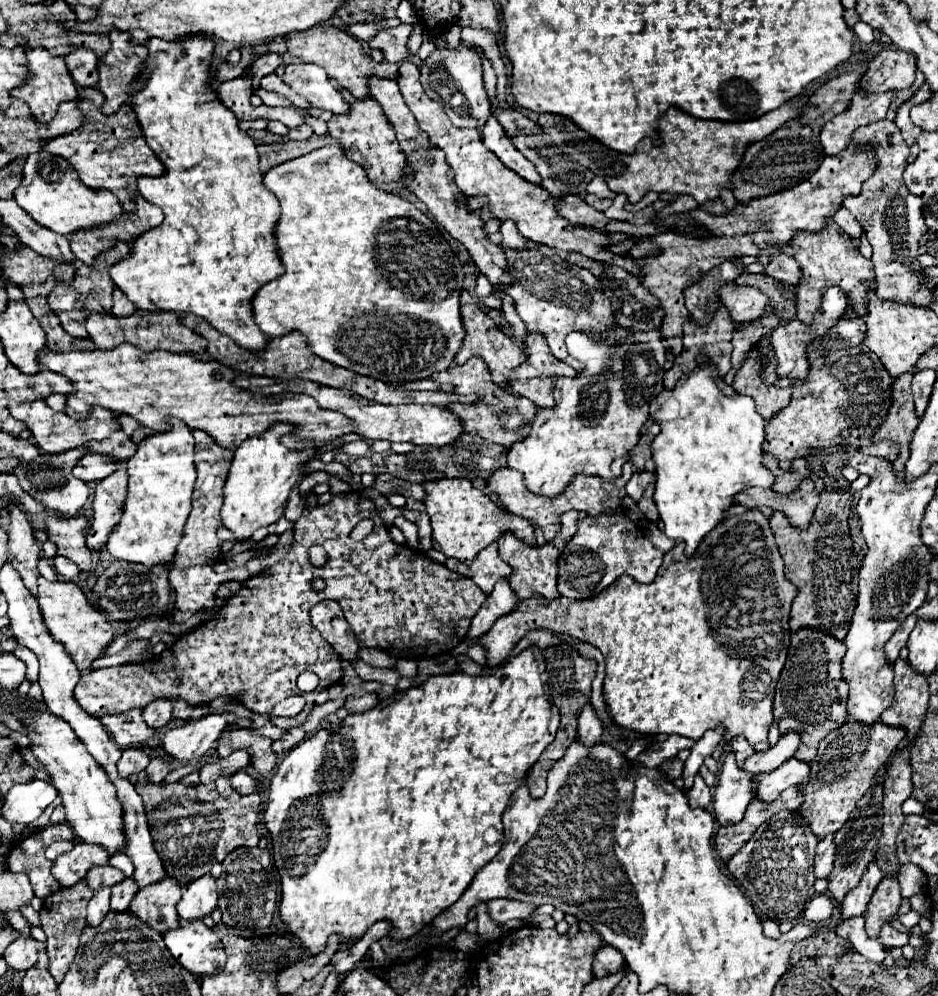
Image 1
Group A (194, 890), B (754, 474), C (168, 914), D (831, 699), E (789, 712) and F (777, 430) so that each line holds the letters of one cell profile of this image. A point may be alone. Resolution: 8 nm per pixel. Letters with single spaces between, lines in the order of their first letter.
A
B
C
D E
F

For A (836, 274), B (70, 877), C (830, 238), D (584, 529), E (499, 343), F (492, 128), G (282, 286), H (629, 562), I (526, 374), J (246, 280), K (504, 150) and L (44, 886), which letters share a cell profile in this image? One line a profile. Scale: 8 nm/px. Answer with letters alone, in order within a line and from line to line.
A C
B
D H
E
F K
G
I
J
L

